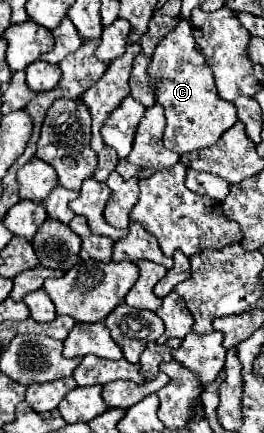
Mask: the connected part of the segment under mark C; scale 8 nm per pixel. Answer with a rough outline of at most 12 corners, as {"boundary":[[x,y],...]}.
{"boundary":[[181,21],[155,49],[163,145],[191,153],[235,125]]}

